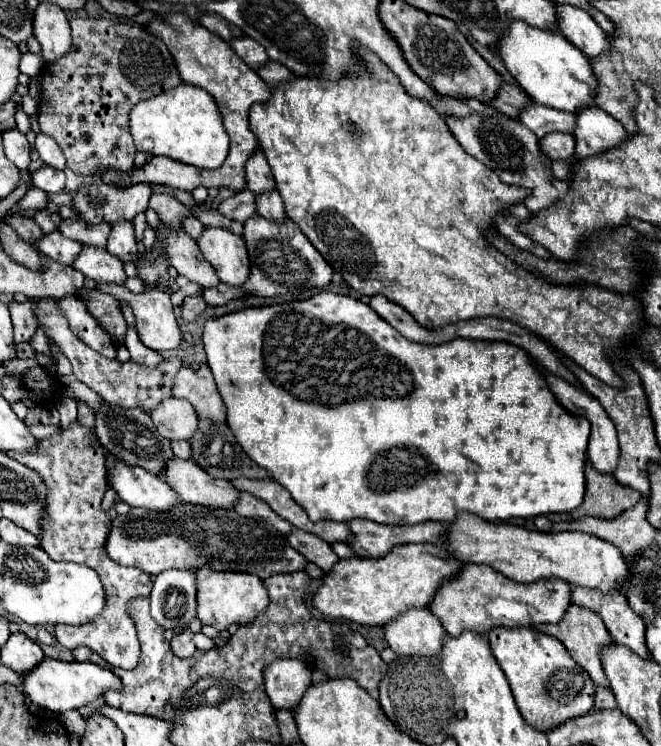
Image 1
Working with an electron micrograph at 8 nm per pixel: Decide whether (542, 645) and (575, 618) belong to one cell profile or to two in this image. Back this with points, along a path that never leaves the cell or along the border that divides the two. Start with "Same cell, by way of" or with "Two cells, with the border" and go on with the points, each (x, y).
Two cells, with the border (535, 628), (542, 633), (546, 633), (546, 635), (559, 639), (568, 650), (568, 653), (574, 658), (574, 661), (588, 672), (597, 688)

